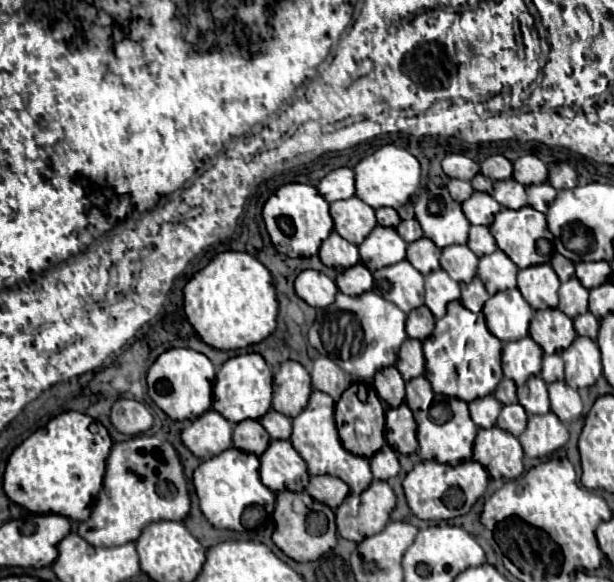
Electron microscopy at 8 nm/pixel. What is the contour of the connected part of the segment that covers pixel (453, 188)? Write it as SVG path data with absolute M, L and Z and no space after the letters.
M451 179L447 183L447 191L451 193L451 197L459 203L463 203L467 197L473 195L473 187L469 181L461 181L461 179Z

